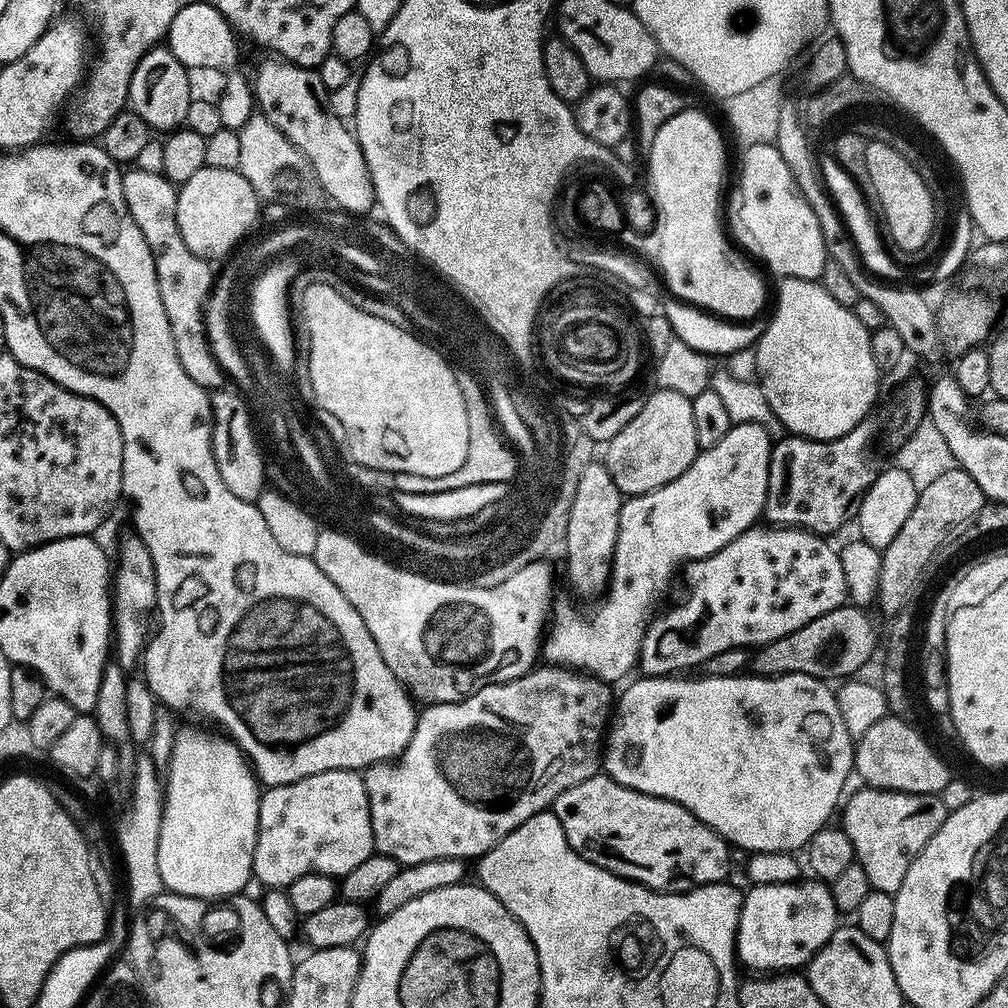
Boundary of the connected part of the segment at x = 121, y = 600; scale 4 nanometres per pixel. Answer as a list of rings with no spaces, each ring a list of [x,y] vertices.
[[[134,532],[124,535],[118,546],[118,568],[114,570],[112,578],[112,621],[113,621],[113,647],[114,661],[124,670],[126,674],[133,673],[139,662],[141,661],[143,650],[147,645],[150,631],[148,632],[148,624],[150,622],[150,610],[156,608],[157,600],[157,578],[154,574],[153,558],[150,556],[145,543],[142,542],[140,536]]]

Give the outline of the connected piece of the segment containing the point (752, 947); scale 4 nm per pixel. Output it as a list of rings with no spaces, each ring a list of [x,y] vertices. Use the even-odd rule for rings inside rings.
[[[804,878],[795,884],[749,887],[744,892],[736,931],[739,963],[753,968],[756,974],[788,974],[803,969],[830,942],[838,927],[836,919],[831,887],[815,878]]]

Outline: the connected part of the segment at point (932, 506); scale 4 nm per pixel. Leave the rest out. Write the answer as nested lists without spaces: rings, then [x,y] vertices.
[[[951,467],[940,470],[930,486],[917,491],[916,505],[914,510],[910,510],[910,518],[906,518],[906,523],[891,540],[890,546],[881,551],[882,570],[878,574],[878,594],[875,603],[880,604],[885,617],[891,618],[903,608],[909,607],[913,599],[912,591],[916,584],[925,579],[923,576],[928,563],[934,558],[937,559],[946,538],[953,533],[953,529],[974,518],[985,506],[986,497],[978,487],[978,482],[974,482],[974,478],[970,478],[970,474],[966,474],[964,468]]]

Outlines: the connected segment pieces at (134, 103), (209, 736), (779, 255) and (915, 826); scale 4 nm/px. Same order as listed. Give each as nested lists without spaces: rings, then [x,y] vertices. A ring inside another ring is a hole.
[[[162,44],[144,52],[138,66],[134,69],[134,78],[130,78],[128,108],[142,122],[146,122],[153,133],[171,134],[177,128],[184,127],[186,110],[194,98],[192,77],[182,62],[178,61],[169,49]]]
[[[181,727],[175,733],[173,750],[166,763],[168,780],[166,776],[166,783],[163,785],[164,809],[162,810],[161,833],[158,835],[158,869],[165,889],[170,892],[177,892],[180,896],[196,896],[199,900],[231,898],[247,889],[244,887],[247,886],[248,880],[253,879],[252,859],[254,858],[254,846],[258,834],[258,814],[260,813],[260,797],[262,795],[262,788],[252,770],[252,765],[248,763],[244,753],[240,751],[240,747],[227,735],[212,732],[199,732],[196,728],[182,729]]]
[[[775,143],[750,145],[742,153],[740,181],[732,192],[732,205],[726,208],[726,220],[734,240],[736,235],[735,243],[745,253],[753,252],[770,271],[777,272],[777,277],[819,281],[830,257],[822,226],[818,226],[810,202],[798,190],[790,166],[778,154]]]
[[[860,786],[860,789],[847,797],[844,808],[844,833],[856,851],[855,863],[866,870],[873,889],[878,892],[895,893],[910,870],[910,862],[938,834],[942,822],[946,822],[948,811],[942,806],[939,795],[910,794],[909,792],[891,792],[881,788]]]

